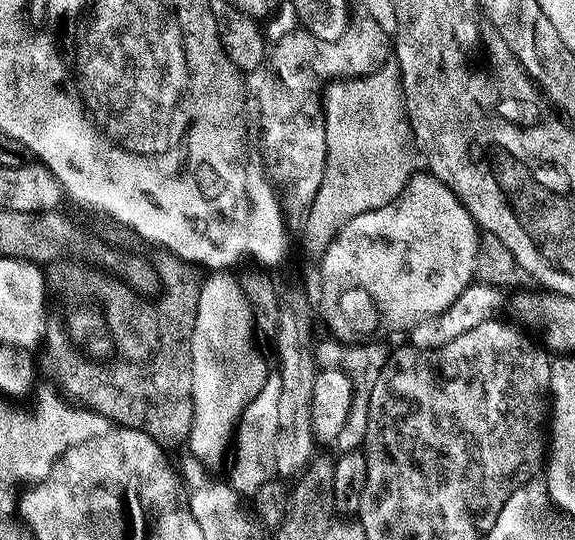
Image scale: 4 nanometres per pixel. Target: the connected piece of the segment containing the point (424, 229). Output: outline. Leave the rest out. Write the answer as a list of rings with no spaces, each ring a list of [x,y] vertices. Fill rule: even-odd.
[[[427,171],[412,173],[397,200],[385,207],[377,207],[377,211],[357,215],[357,219],[345,223],[333,243],[329,243],[317,265],[318,316],[323,316],[328,331],[332,333],[329,334],[336,342],[358,346],[374,338],[378,329],[399,329],[402,325],[412,327],[445,311],[449,303],[453,303],[453,299],[457,299],[457,295],[472,284],[480,234],[469,211],[457,199],[457,195],[445,187],[445,183]]]

